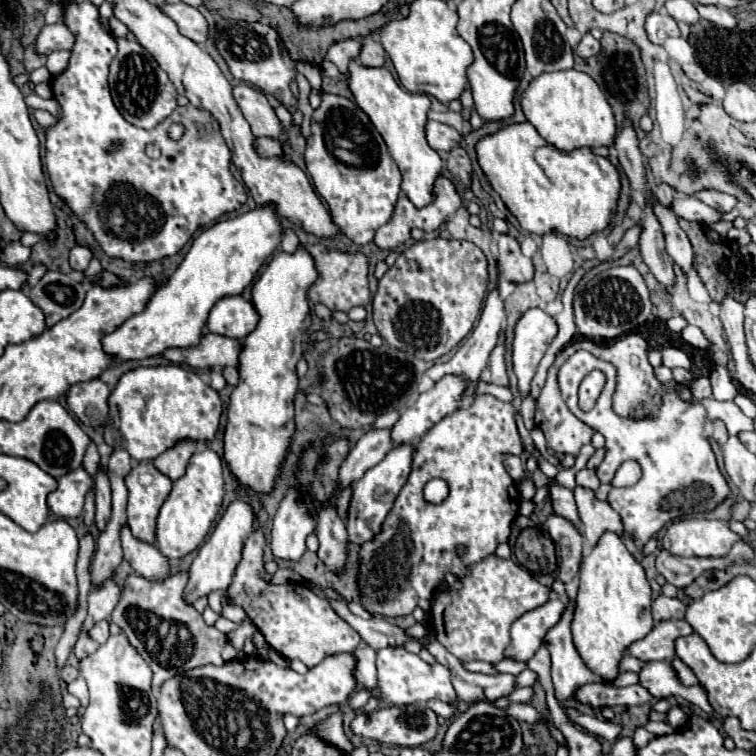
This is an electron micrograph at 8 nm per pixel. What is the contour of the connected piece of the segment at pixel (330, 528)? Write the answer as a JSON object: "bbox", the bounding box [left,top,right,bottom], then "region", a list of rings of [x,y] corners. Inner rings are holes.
{"bbox":[317,505,349,577],"region":[[[329,505],[319,513],[317,519],[317,537],[319,551],[317,557],[325,565],[325,569],[337,577],[343,575],[349,553],[349,537],[343,519],[337,515],[335,507]]]}

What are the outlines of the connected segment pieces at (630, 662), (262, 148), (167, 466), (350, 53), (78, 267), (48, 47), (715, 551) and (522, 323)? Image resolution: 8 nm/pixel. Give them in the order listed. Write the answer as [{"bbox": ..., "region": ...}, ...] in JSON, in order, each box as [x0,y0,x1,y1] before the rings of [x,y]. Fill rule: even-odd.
[{"bbox":[621,657,645,673],"region":[[[625,657],[621,661],[621,673],[623,671],[635,671],[635,673],[639,673],[643,667],[645,667],[645,661],[641,661],[637,657]]]},{"bbox":[255,137,283,157],"region":[[[259,137],[255,139],[255,147],[263,157],[275,157],[283,151],[283,143],[279,139],[271,139],[271,137]]]},{"bbox":[153,439,197,481],"region":[[[181,439],[181,441],[177,441],[177,445],[173,445],[171,449],[167,449],[165,453],[161,453],[161,457],[157,457],[153,463],[169,479],[177,481],[179,477],[185,475],[187,461],[189,461],[189,457],[195,451],[197,451],[197,441],[193,441],[193,439]]]},{"bbox":[327,39,361,75],"region":[[[345,39],[345,41],[335,43],[327,51],[327,59],[333,61],[343,75],[347,75],[349,73],[349,61],[357,59],[359,53],[361,53],[361,41],[359,39]]]},{"bbox":[69,245,91,271],"region":[[[77,245],[77,247],[73,247],[71,249],[71,253],[69,253],[69,263],[71,263],[71,267],[75,269],[75,271],[85,271],[87,269],[87,265],[89,265],[89,261],[91,261],[91,251],[87,249],[87,247],[81,247],[81,245]]]},{"bbox":[35,23,75,55],"region":[[[63,23],[45,25],[35,39],[35,53],[49,55],[55,49],[67,49],[69,51],[73,47],[73,41],[75,41],[75,37],[71,35],[71,31]]]},{"bbox":[661,519,739,557],"region":[[[683,519],[669,525],[661,547],[679,557],[725,557],[739,539],[725,521]]]},{"bbox":[513,309,557,397],"region":[[[529,309],[515,327],[513,341],[513,367],[519,377],[521,397],[529,393],[535,369],[545,355],[547,347],[557,335],[557,323],[541,309]]]}]

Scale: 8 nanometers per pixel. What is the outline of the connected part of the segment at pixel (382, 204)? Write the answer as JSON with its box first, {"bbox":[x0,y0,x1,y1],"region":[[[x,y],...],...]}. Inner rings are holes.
{"bbox":[295,61,401,245],"region":[[[297,61],[295,69],[301,71],[311,87],[315,87],[321,93],[321,105],[313,111],[311,117],[311,135],[307,137],[305,147],[305,163],[307,173],[313,179],[317,195],[329,205],[333,221],[339,225],[341,233],[355,241],[357,245],[365,245],[373,241],[375,231],[385,225],[395,209],[395,203],[399,199],[399,185],[401,185],[401,173],[397,163],[387,151],[387,145],[379,131],[373,127],[369,117],[363,113],[363,109],[341,95],[331,95],[321,91],[321,73],[315,63]],[[337,147],[353,149],[359,153],[359,165],[345,165],[345,161],[339,161],[335,151]]]}

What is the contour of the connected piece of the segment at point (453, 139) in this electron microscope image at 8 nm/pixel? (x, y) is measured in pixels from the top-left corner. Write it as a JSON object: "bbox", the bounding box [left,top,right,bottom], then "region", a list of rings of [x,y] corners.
{"bbox":[427,121,463,151],"region":[[[429,121],[427,123],[427,141],[435,151],[451,151],[453,147],[459,147],[459,143],[463,141],[461,133],[445,123],[437,123],[437,121]]]}

